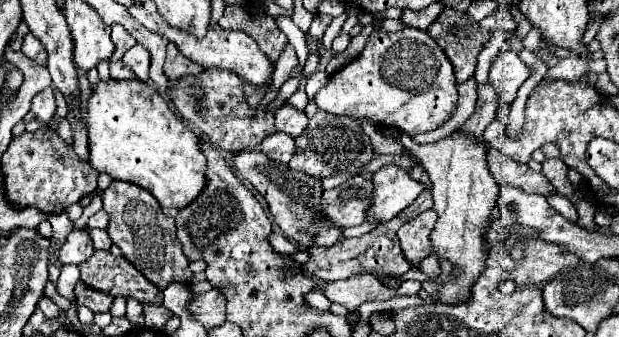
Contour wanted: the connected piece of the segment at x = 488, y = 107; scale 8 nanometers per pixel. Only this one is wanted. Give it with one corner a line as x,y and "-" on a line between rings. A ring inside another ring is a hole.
490,84
478,88
478,104
472,118
462,126
464,134
472,134
472,138
484,142
484,130
494,120
494,114
498,110
498,94
492,90

